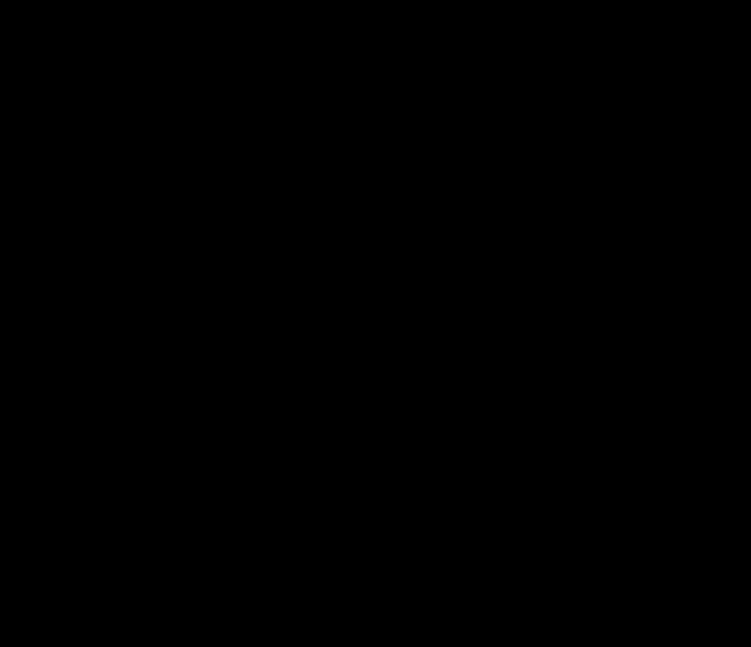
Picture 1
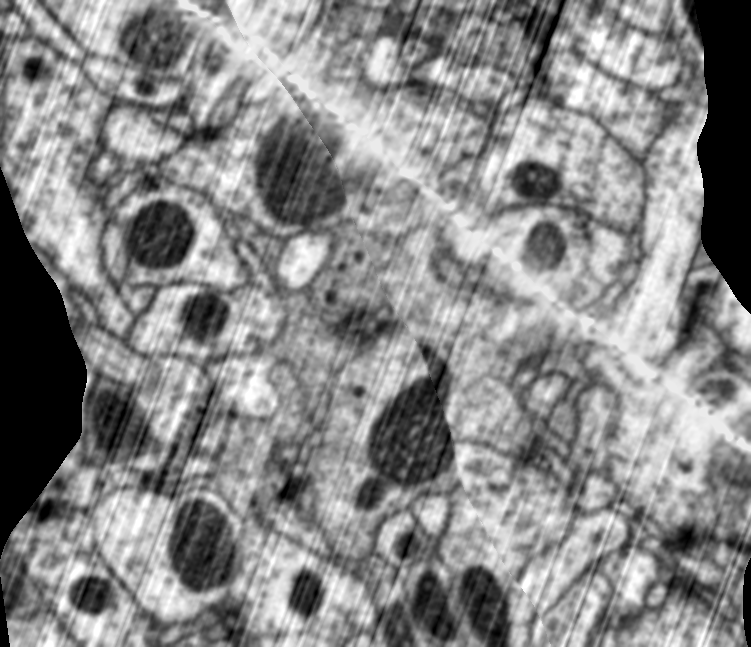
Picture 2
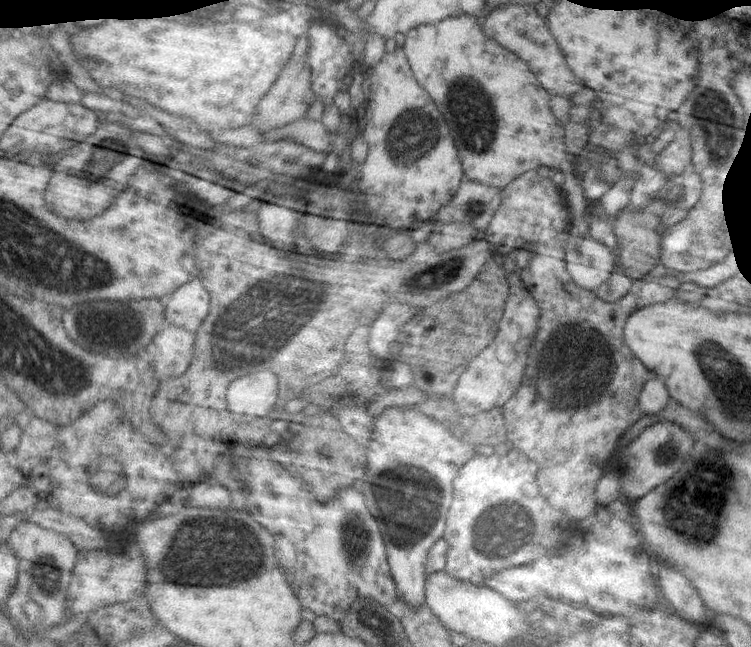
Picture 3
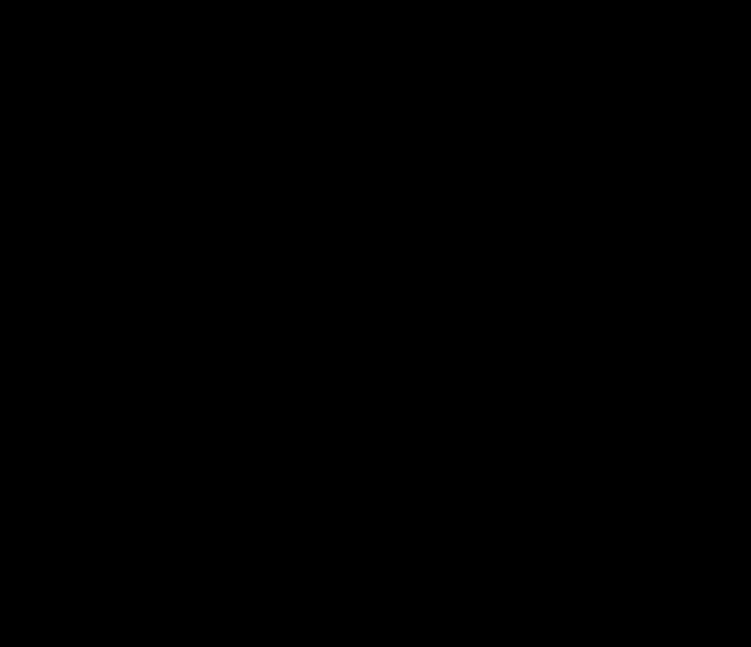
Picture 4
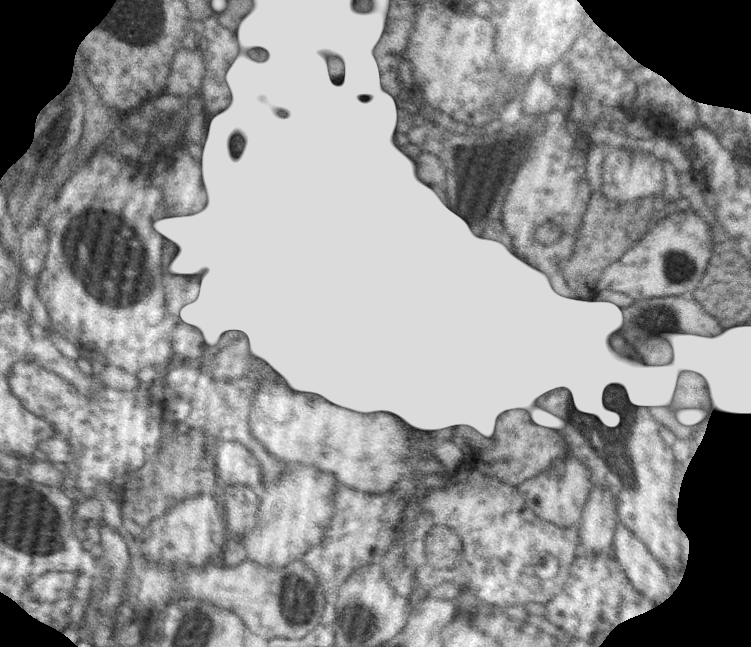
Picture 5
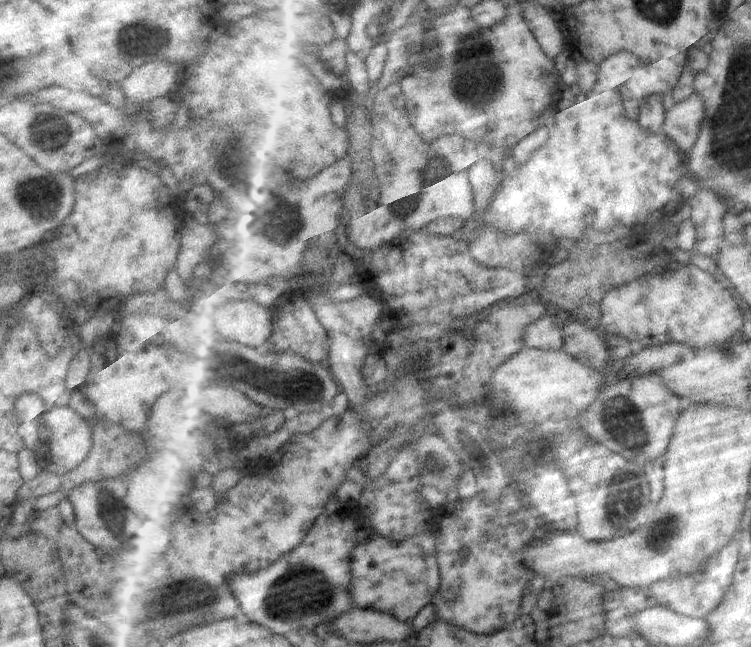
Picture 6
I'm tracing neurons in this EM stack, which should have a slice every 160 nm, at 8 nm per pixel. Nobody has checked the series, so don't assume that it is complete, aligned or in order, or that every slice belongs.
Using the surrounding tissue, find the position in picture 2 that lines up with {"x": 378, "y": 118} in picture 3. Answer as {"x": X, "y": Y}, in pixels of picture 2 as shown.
{"x": 564, "y": 283}

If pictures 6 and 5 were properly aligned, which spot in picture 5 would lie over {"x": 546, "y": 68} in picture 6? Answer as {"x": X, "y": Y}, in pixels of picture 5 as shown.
{"x": 61, "y": 317}

